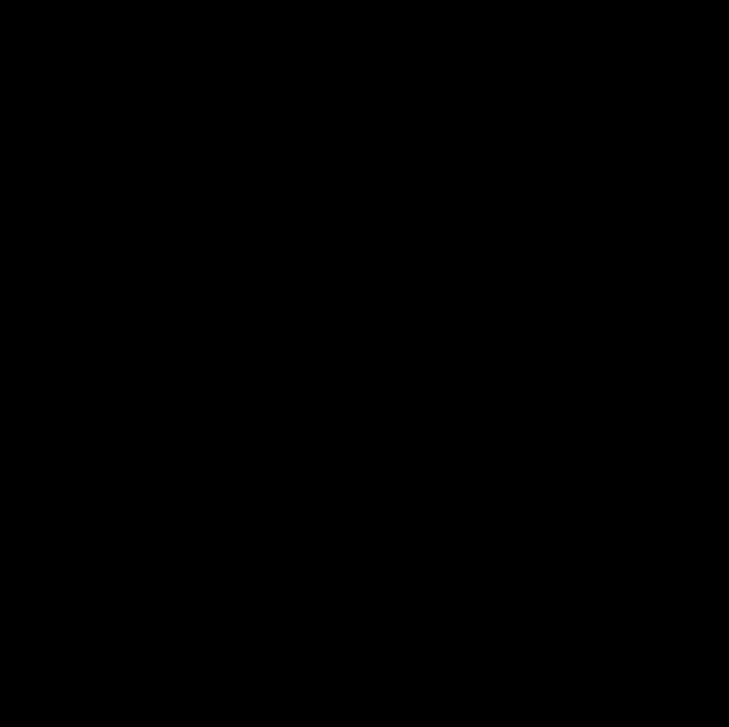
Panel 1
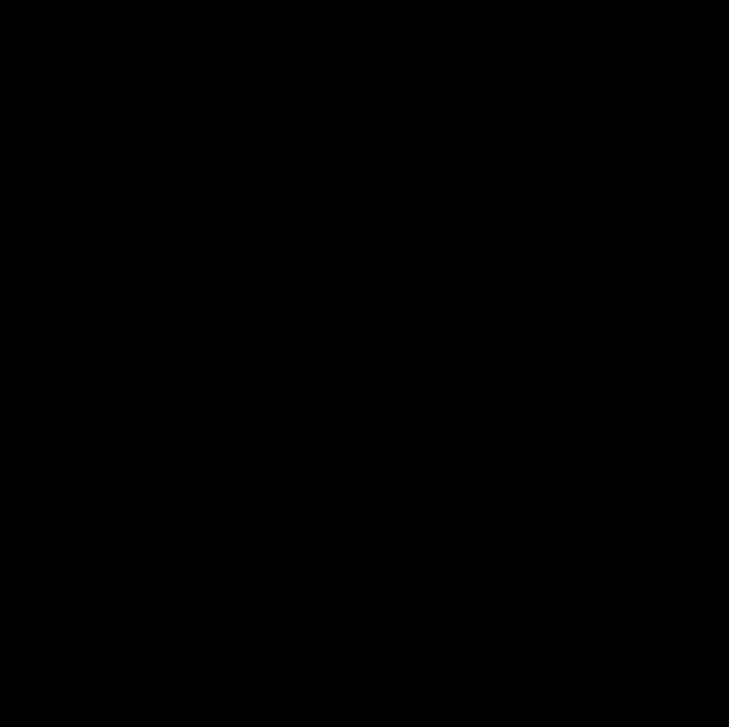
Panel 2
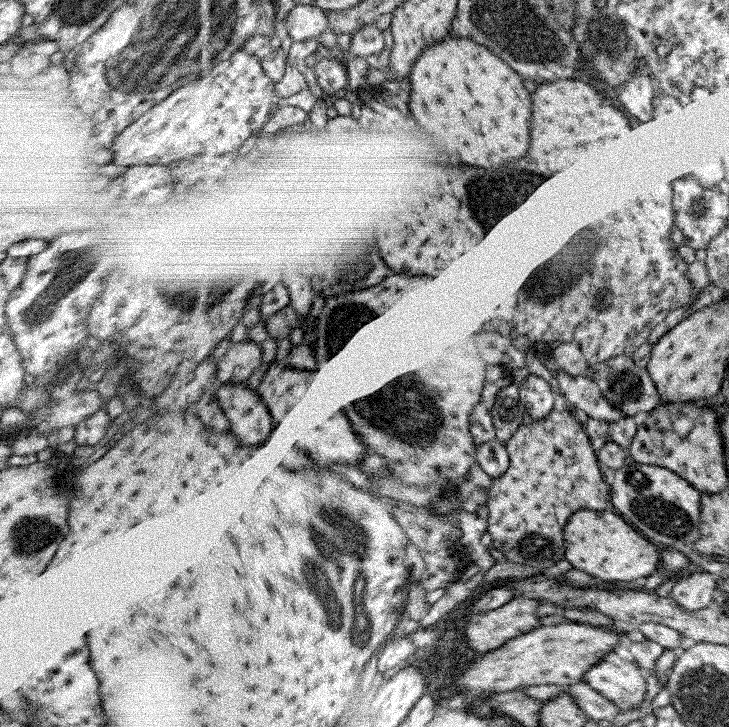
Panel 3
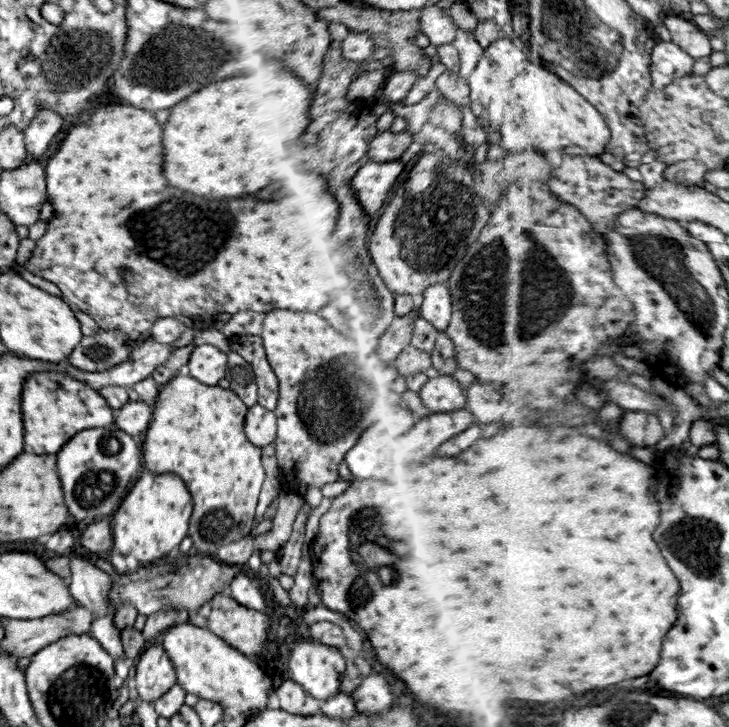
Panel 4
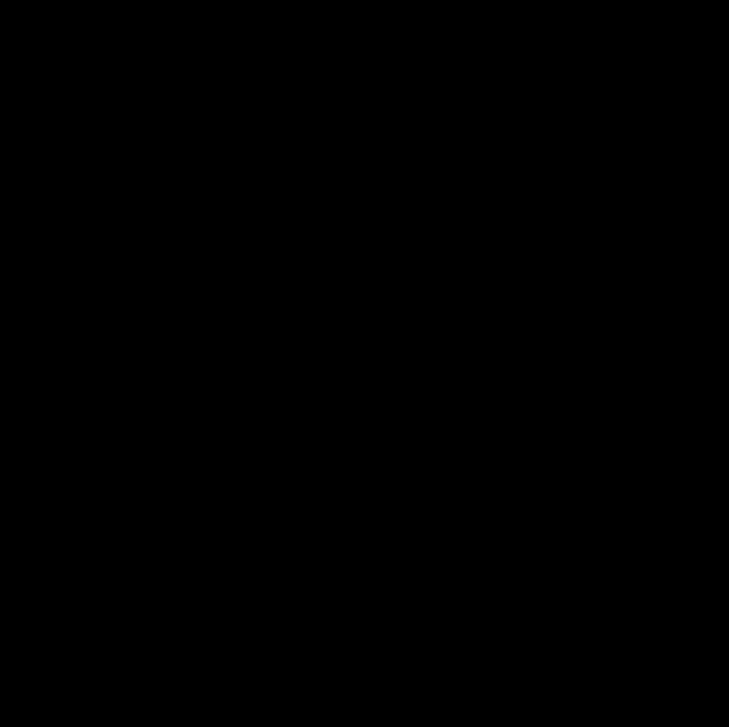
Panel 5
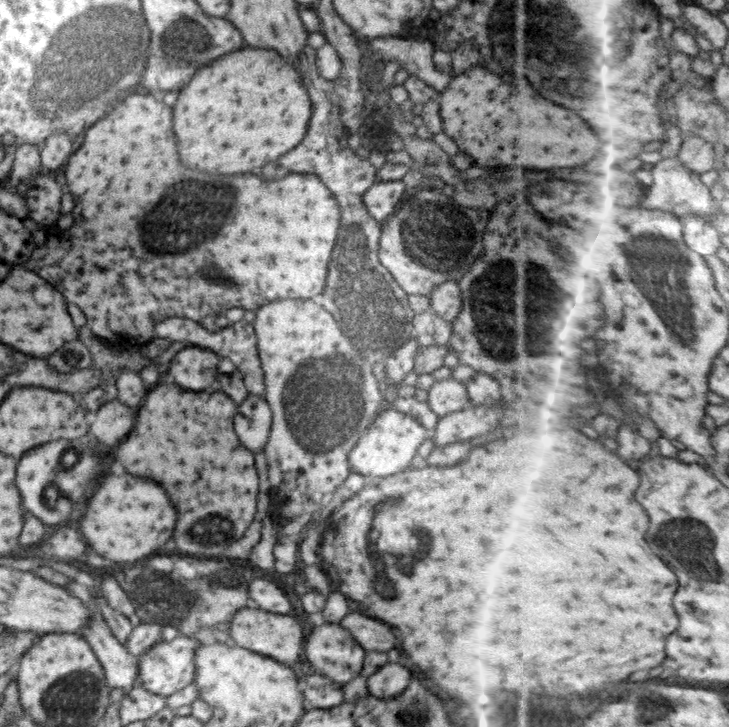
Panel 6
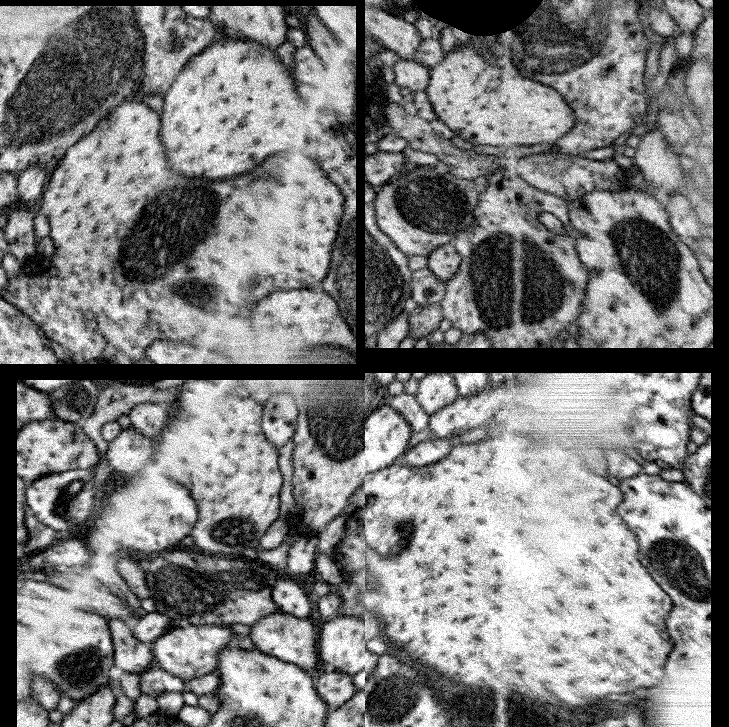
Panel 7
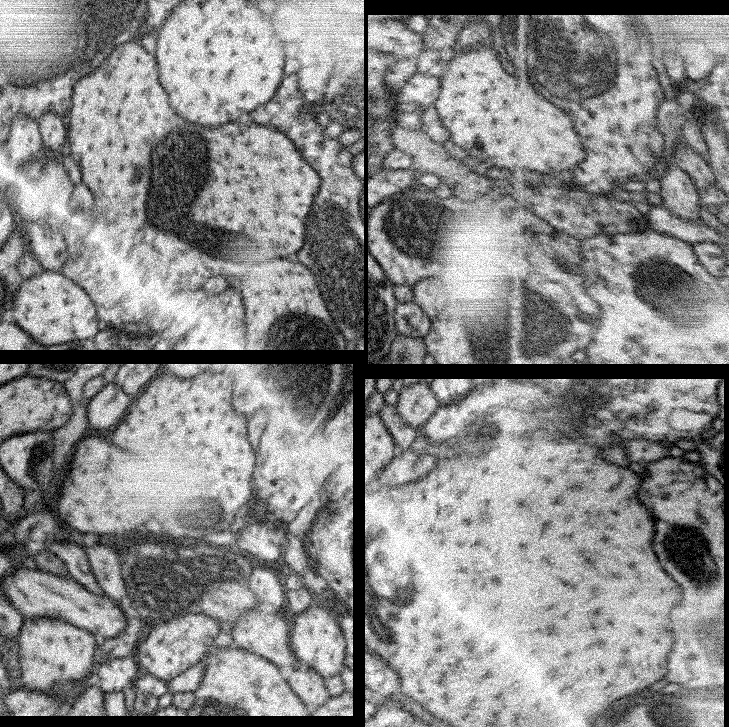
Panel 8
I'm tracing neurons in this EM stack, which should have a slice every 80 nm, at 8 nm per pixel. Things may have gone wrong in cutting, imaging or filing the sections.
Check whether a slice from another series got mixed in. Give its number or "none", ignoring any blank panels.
none

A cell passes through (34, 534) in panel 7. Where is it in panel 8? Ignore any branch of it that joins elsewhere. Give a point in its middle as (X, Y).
(11, 497)

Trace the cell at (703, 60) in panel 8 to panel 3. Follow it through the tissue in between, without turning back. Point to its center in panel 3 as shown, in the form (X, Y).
(34, 57)

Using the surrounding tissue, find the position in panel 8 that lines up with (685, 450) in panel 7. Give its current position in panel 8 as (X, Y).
(707, 433)

